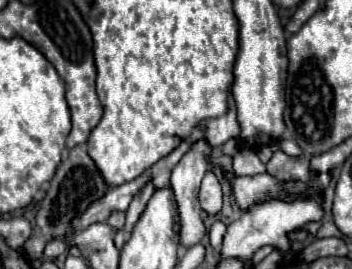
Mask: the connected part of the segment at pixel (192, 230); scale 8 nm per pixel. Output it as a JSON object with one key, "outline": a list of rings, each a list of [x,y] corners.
{"outline":[[[198,139],[190,145],[190,151],[180,159],[180,163],[174,167],[172,171],[172,177],[170,177],[170,187],[176,195],[176,201],[178,201],[178,211],[180,211],[180,243],[186,245],[186,247],[192,247],[196,243],[200,243],[200,239],[204,237],[206,229],[204,229],[204,223],[202,223],[202,207],[198,203],[198,187],[202,183],[202,177],[204,173],[210,169],[210,153],[212,153],[212,147],[208,141],[204,139]]]}

